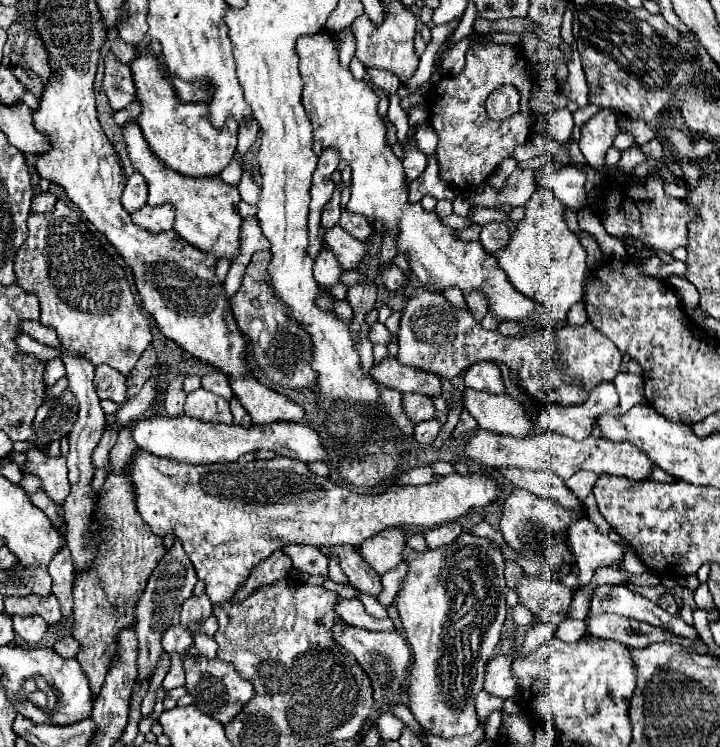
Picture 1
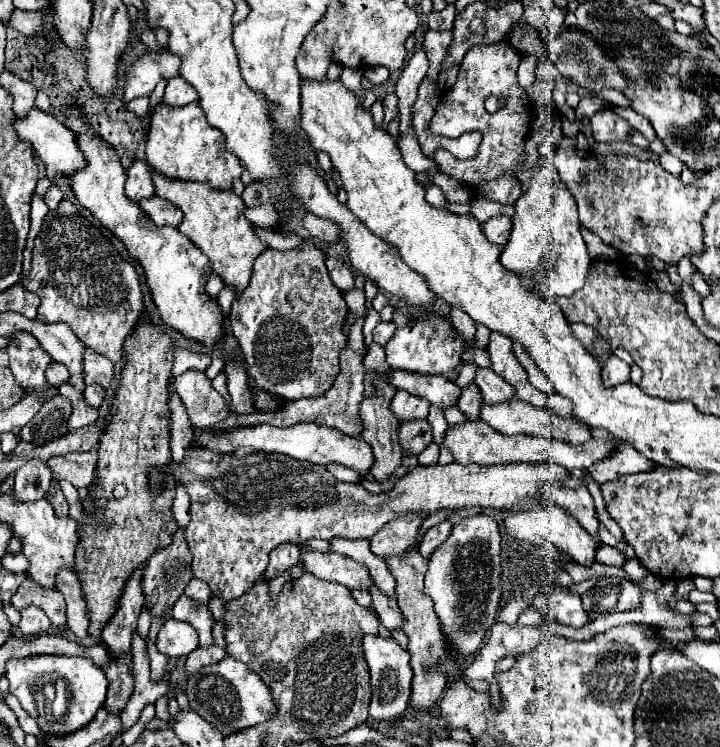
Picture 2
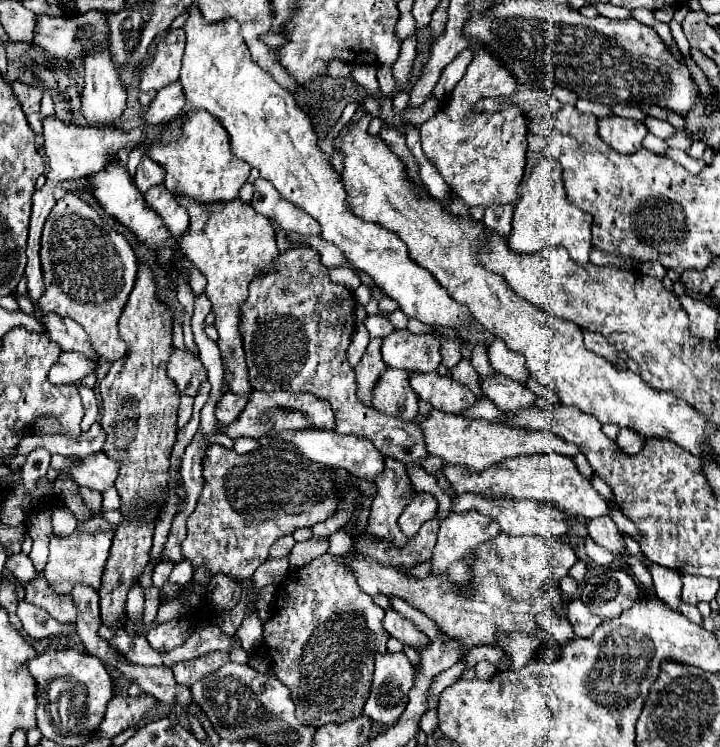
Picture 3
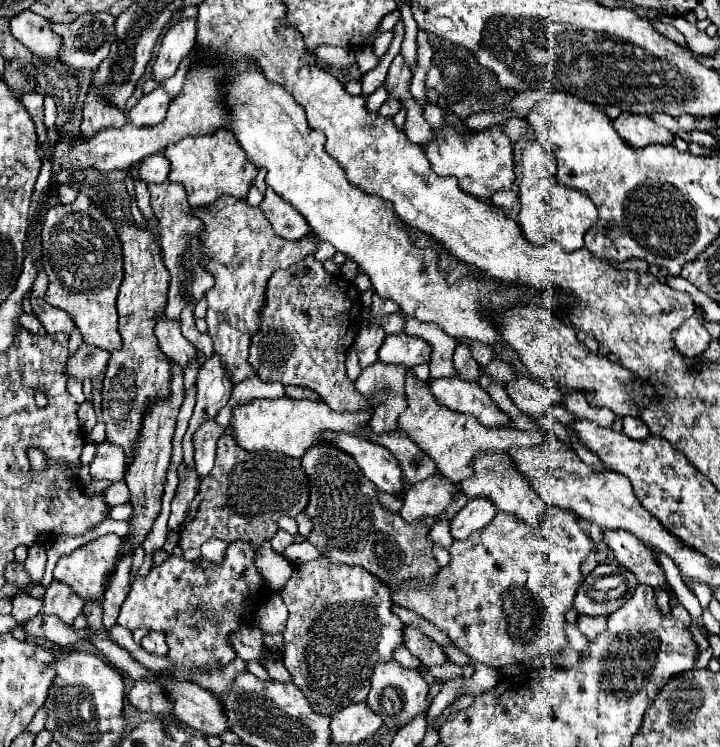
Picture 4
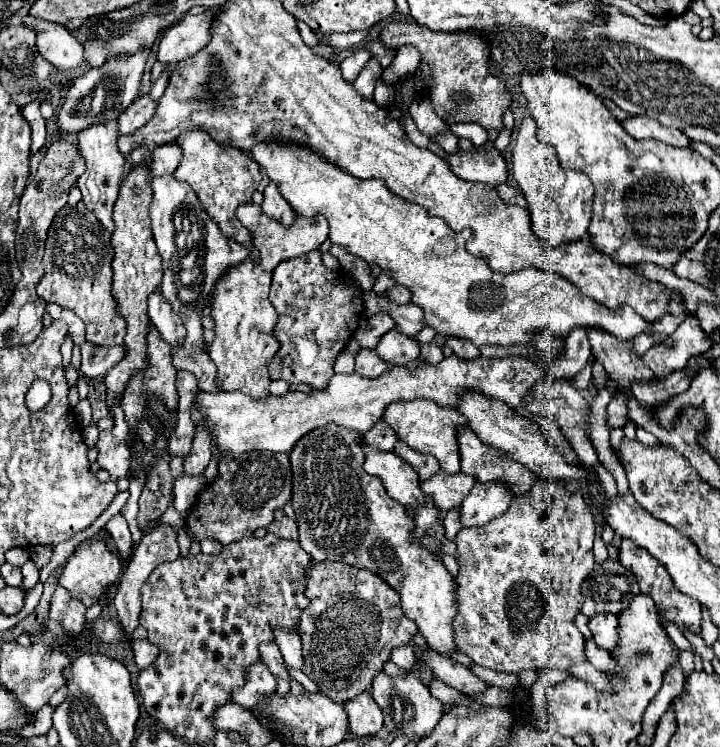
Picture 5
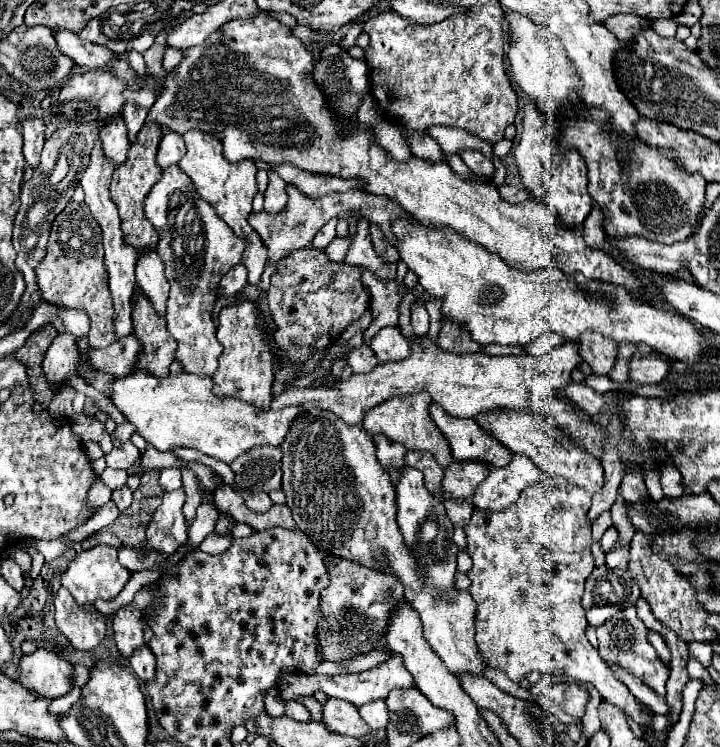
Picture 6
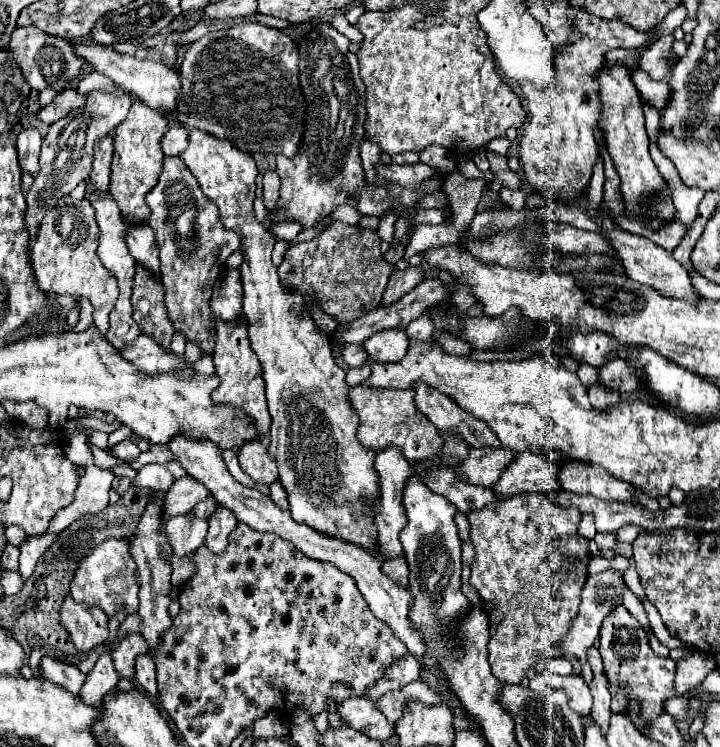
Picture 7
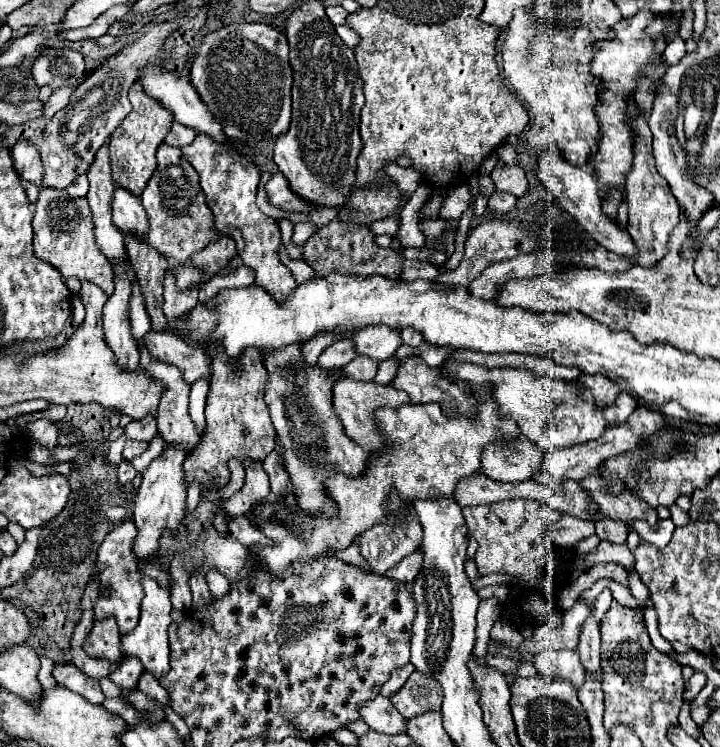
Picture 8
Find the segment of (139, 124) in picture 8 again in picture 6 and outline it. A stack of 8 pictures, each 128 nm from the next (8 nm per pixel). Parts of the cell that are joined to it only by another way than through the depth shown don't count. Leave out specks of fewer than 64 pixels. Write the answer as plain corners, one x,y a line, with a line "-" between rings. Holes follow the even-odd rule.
146,122
142,126
142,130
136,136
136,142
130,142
128,148
128,156
126,162
120,164
114,174
112,174
112,184
110,184
110,194
114,204
118,206
120,212
120,220
122,220
122,232
128,244
132,244
138,250
146,250
146,248
156,248
158,242
158,232
156,228
150,224
150,220
144,216
144,198
150,192
150,188
160,180
162,168
156,162
156,152
158,152
158,144
164,136
164,128
158,126
156,122

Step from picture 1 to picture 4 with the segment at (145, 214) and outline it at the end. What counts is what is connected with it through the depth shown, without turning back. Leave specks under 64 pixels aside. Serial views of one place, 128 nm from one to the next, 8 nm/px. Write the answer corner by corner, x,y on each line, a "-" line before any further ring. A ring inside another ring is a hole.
162,182
162,184
148,184
150,192
150,204
154,210
154,216
158,220
158,244
162,248
162,260
166,270
170,272
170,290
168,290
168,302
166,302
166,316
178,318
178,314
188,306
204,298
206,290
214,286
214,276
206,270
206,264
210,258
202,252
200,234
204,228
204,222
192,214
192,206
188,204
188,194
182,184
178,182

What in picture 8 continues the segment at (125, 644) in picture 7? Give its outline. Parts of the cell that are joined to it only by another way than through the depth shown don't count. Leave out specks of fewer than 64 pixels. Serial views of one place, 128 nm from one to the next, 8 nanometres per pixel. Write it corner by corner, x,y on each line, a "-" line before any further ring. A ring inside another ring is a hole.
124,658
122,664
118,664
118,668
110,674
110,680
122,690
122,700
132,706
130,696
138,690
138,680
142,676
142,664
138,664
138,660
134,658

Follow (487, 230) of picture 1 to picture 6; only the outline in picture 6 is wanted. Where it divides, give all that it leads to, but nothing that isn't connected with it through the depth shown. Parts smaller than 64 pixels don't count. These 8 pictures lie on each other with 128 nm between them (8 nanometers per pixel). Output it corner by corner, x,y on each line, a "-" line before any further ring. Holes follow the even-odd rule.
504,184
504,186
498,186
498,192
500,196
506,200
506,202
512,202
512,204
518,204
518,202
524,202
530,198
528,190
520,188
520,186
512,186
512,184

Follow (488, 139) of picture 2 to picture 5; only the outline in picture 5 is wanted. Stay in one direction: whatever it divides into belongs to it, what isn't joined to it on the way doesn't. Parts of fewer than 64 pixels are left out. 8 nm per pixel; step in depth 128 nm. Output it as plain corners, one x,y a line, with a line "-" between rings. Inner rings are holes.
478,148
476,152
460,150
458,154
450,154
446,158
446,162
452,166
452,170
458,178
470,180
470,182
482,182
492,188
506,182
506,176
508,176
506,162
504,162
502,154
494,148
490,148
490,150

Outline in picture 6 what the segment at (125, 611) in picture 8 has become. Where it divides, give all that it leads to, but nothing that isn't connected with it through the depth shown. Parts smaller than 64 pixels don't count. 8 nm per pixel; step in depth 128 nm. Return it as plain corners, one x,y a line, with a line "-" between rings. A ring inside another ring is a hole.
100,544
80,552
70,562
66,574
62,576
62,586
70,590
70,594
80,606
86,606
86,604
94,604
96,600
114,600
120,594
120,590
128,584
130,578
132,578
132,572
118,562
118,550
114,546

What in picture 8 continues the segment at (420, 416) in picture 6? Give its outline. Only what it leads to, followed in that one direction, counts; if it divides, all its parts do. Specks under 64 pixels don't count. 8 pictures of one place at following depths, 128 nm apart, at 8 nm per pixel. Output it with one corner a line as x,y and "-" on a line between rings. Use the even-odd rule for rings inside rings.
342,378
342,380
334,382
332,394
334,394
334,400
332,400
334,412
340,418
346,436
350,436
354,442
358,442
368,452
382,450
382,442
384,442
378,436
376,424
372,420
374,410
380,408
380,406
402,406
402,404
410,402
410,398
406,396
406,392
396,390
392,384
382,386
382,384
376,384
376,382
360,382
360,380
350,380
350,378

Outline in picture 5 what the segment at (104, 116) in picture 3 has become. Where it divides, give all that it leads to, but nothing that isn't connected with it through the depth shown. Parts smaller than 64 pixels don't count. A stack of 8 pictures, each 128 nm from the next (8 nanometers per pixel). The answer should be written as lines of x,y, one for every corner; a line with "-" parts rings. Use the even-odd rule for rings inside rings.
108,120
96,126
90,126
88,130
78,134
78,142
80,142
80,150
86,158
86,172
78,178
76,186
82,190
82,200
86,204
86,208
102,222
102,226
108,232
114,232
114,220
112,220
112,206
116,202
118,196
118,188
120,188
120,178
124,174
124,164
126,158
120,154
118,146
116,146
116,120

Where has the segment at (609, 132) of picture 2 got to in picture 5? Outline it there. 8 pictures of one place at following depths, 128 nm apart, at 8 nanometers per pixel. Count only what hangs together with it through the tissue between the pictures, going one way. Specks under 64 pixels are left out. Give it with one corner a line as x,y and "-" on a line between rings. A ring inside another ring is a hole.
630,116
622,122
624,130
634,136
636,140
642,138
654,138
654,140
662,140
662,142
670,142
674,146
680,148
690,148
690,138
686,134
682,134
676,128
668,128
658,124
656,120
650,120
648,116

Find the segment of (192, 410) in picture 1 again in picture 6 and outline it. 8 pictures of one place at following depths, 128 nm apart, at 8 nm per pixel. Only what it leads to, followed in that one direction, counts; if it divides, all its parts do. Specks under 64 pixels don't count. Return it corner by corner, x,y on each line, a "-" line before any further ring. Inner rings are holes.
156,250
140,252
136,262
136,284
144,290
150,298
154,308
164,316
166,310
166,296
168,296
168,280
164,276
164,264

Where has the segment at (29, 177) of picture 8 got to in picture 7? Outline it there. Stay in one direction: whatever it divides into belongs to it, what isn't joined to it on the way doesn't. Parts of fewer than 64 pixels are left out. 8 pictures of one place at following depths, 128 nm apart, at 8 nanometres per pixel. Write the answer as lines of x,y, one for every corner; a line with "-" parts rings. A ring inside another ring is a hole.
26,128
20,136
18,136
18,162
22,172
28,172
32,176
38,176
40,166
38,166
38,154
40,154
40,144
42,144
42,136
36,128

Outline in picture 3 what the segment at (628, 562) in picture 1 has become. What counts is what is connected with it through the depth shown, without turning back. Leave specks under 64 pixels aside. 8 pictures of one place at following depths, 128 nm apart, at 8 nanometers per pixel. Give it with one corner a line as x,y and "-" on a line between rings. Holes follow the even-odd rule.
590,536
584,540
584,544
586,544
586,554
588,554
588,558
590,558
592,562
596,562
598,566
610,566
610,564
612,564
614,554
608,552
606,548
602,548
600,544
596,544

